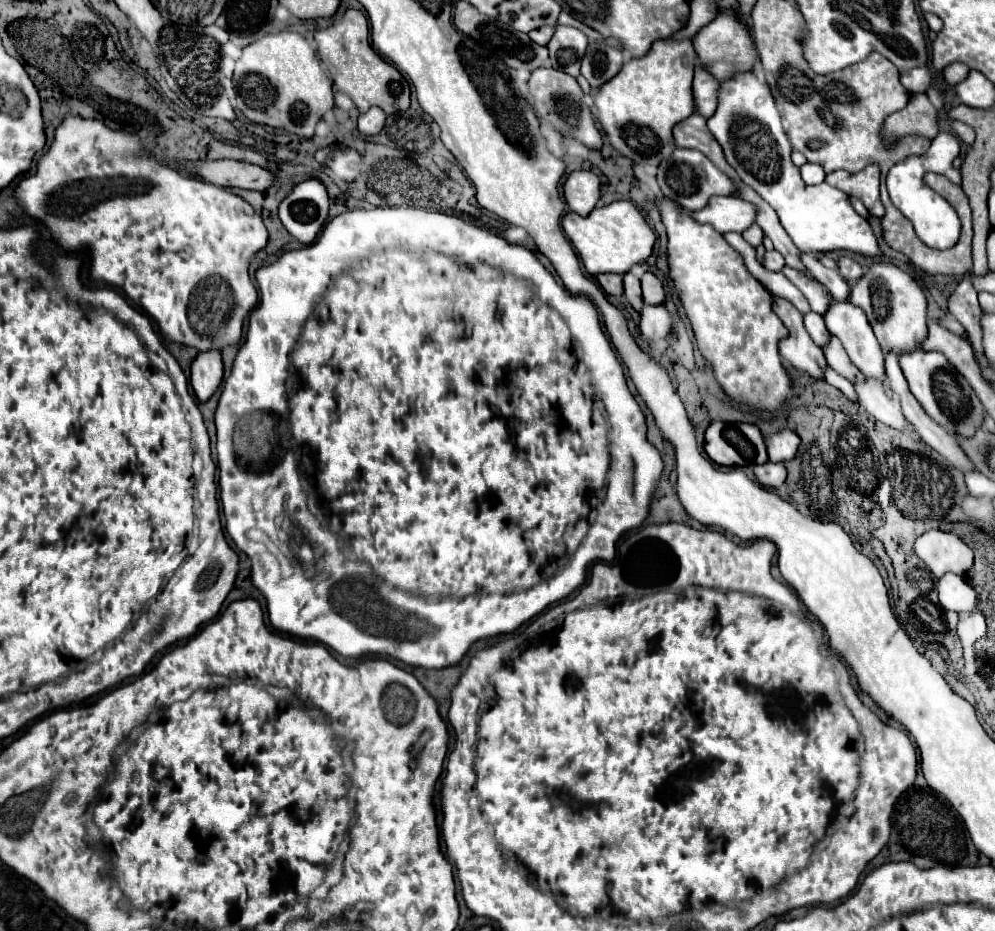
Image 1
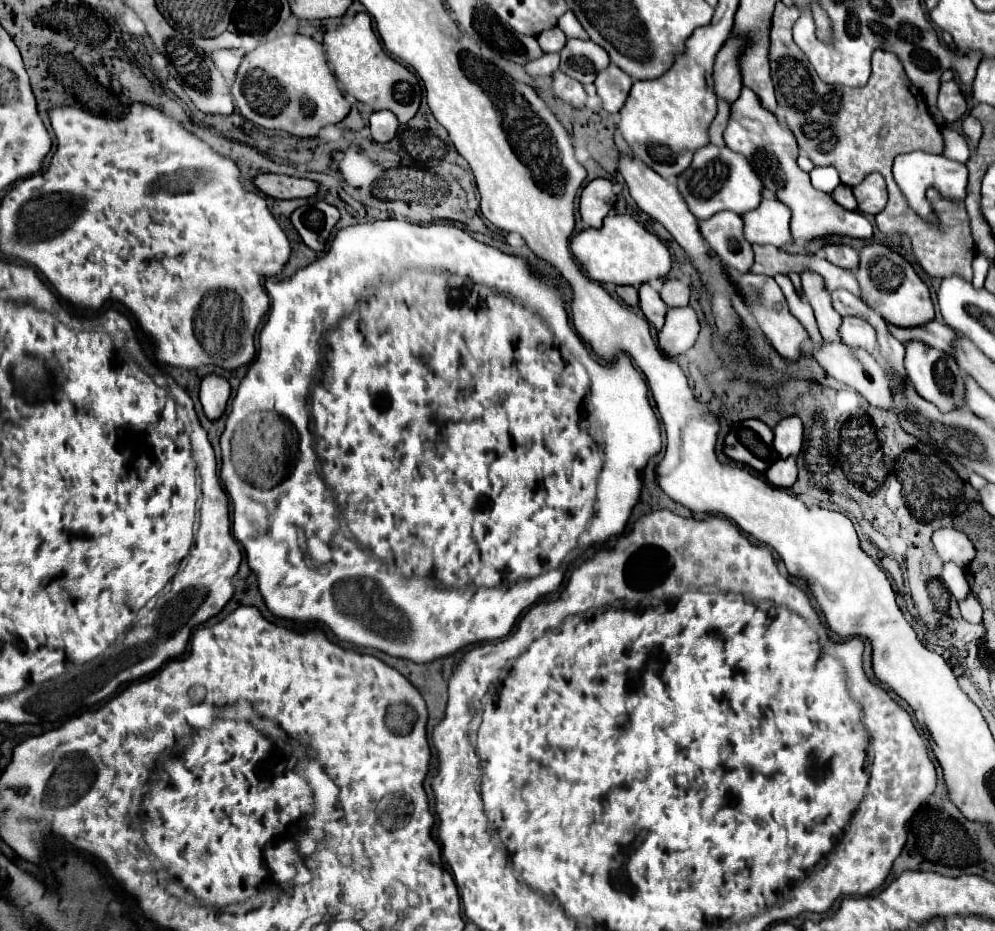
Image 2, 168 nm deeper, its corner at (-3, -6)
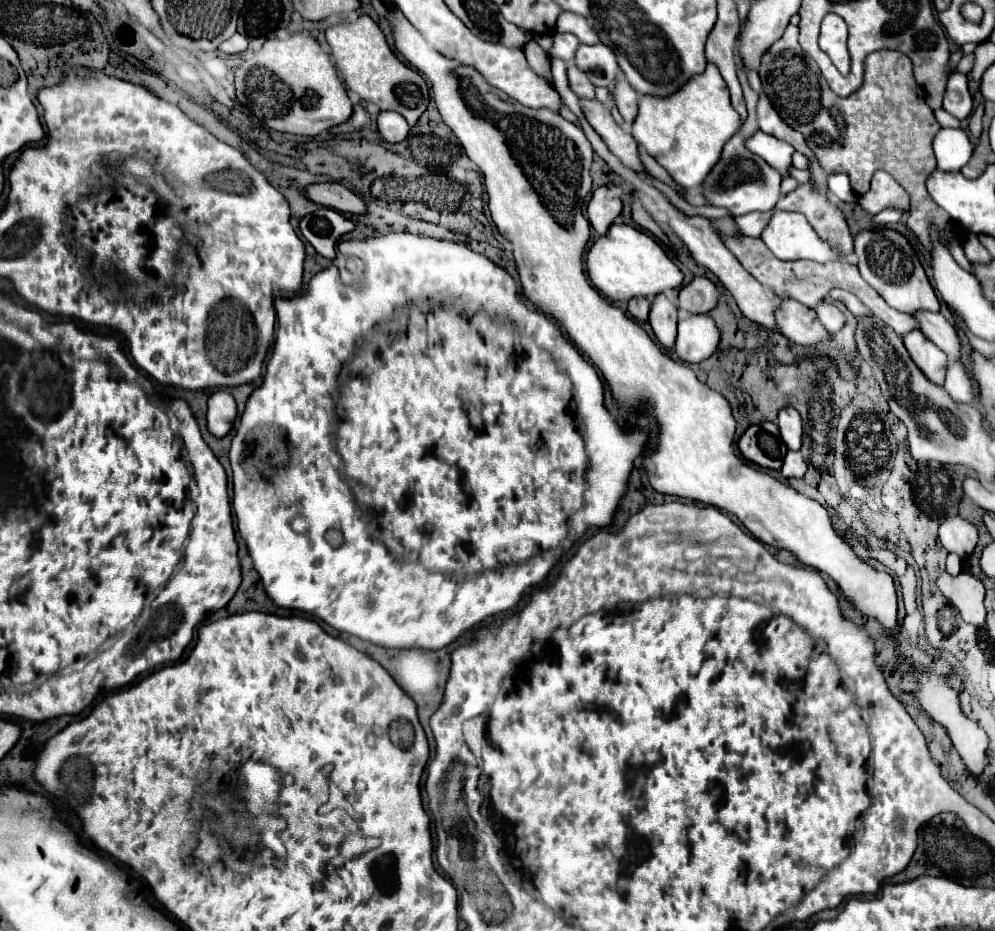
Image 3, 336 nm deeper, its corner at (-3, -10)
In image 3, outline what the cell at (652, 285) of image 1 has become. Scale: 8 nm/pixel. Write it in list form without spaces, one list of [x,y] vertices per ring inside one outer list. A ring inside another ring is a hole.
[[[695,277],[679,293],[681,309],[689,313],[709,313],[717,305],[717,287],[707,277]]]

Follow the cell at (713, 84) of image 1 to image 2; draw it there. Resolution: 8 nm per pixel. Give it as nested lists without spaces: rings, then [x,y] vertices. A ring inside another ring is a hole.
[[[729,37],[719,49],[713,63],[713,91],[719,101],[729,101],[729,105],[739,97],[741,75],[737,69],[737,55],[747,41],[739,37]]]

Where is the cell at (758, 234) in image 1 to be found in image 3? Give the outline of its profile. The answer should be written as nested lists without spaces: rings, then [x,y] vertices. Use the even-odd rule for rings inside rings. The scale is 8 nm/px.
[[[719,235],[721,241],[727,245],[727,249],[739,259],[739,263],[763,285],[771,287],[775,293],[789,293],[789,297],[797,297],[797,301],[801,301],[807,307],[813,307],[817,301],[821,301],[821,297],[827,297],[831,289],[841,287],[847,289],[851,293],[855,293],[869,309],[871,313],[881,319],[885,325],[893,327],[899,335],[909,333],[911,329],[917,329],[917,321],[913,321],[911,315],[907,313],[899,313],[897,309],[891,309],[881,297],[879,293],[869,287],[863,277],[859,275],[859,269],[855,265],[837,265],[837,263],[829,263],[829,265],[821,265],[821,263],[813,263],[813,261],[781,261],[777,259],[767,245],[757,237],[747,237],[747,235],[737,235],[737,237],[727,237],[727,235]]]

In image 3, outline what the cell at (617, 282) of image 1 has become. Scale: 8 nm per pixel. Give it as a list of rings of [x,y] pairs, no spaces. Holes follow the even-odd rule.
[[[631,299],[629,301],[629,313],[639,319],[639,321],[647,321],[649,319],[649,301],[647,299]]]

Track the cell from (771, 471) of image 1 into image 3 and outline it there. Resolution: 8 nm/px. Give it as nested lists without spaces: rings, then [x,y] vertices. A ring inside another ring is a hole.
[[[787,451],[785,459],[783,459],[783,467],[781,467],[781,473],[785,479],[789,477],[803,477],[807,471],[807,463],[805,459],[801,457],[799,451]]]

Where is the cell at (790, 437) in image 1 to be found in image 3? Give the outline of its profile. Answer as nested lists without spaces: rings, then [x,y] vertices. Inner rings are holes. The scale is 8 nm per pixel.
[[[785,407],[779,411],[779,419],[777,419],[777,427],[781,431],[781,437],[785,441],[785,445],[793,451],[799,451],[801,447],[801,417],[797,413],[797,409],[793,407]]]

